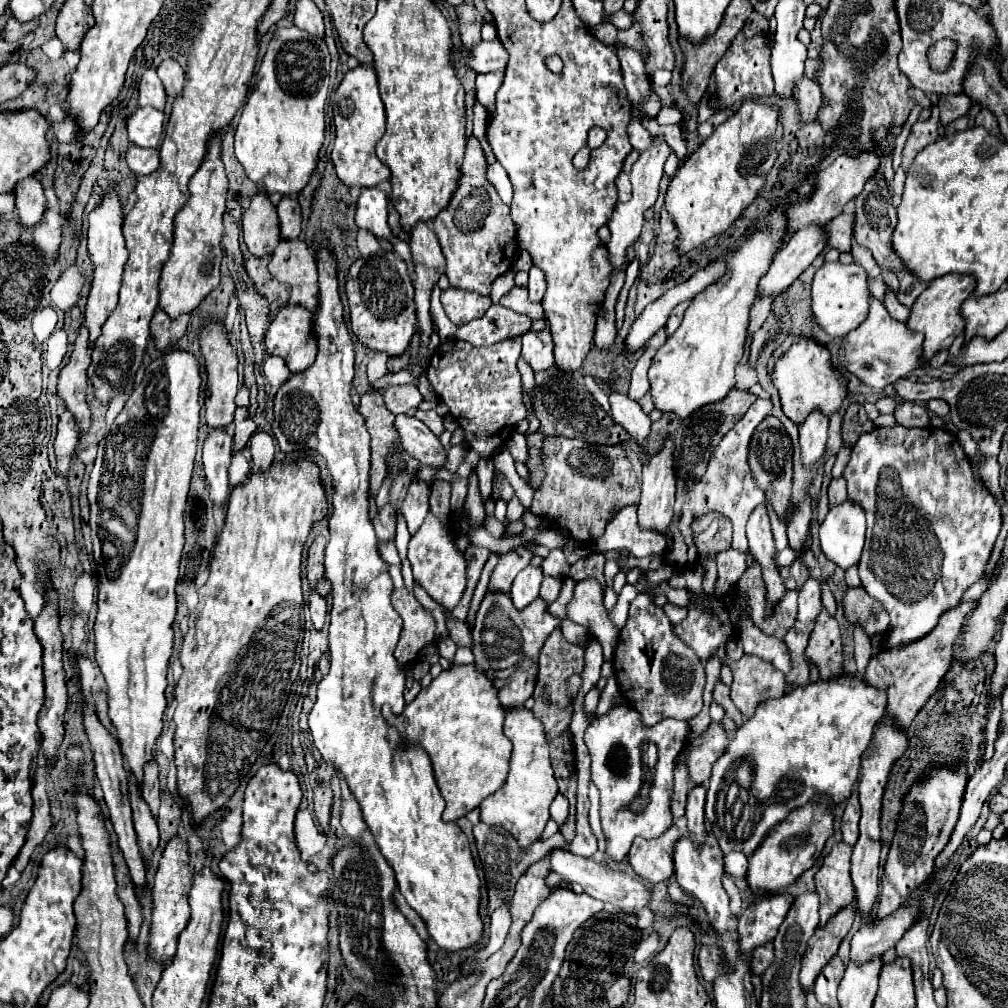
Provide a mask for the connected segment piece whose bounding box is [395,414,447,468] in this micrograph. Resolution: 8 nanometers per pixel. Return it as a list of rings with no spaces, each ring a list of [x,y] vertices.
[[[397,414],[395,426],[399,430],[401,446],[411,458],[419,460],[423,466],[443,468],[447,460],[447,452],[443,444],[439,442],[439,438],[431,434],[429,428],[421,420],[409,418],[405,414]]]

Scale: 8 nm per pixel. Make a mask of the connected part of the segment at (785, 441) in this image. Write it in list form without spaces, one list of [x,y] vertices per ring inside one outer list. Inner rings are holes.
[[[767,416],[757,430],[753,432],[751,446],[749,446],[749,466],[753,472],[755,482],[759,488],[765,492],[767,500],[771,502],[775,514],[779,516],[781,522],[785,522],[785,514],[791,506],[791,484],[793,484],[793,444],[791,438],[781,424],[779,418]]]

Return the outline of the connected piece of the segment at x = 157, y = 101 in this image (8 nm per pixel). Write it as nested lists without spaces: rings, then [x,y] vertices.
[[[149,68],[139,80],[139,106],[153,106],[157,110],[165,106],[165,90],[155,68]]]

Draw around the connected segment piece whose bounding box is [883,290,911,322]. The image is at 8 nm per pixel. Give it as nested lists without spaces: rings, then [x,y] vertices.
[[[891,290],[887,292],[887,296],[885,296],[885,302],[883,302],[883,304],[885,304],[887,312],[891,314],[891,318],[895,318],[895,320],[899,320],[899,322],[907,322],[907,318],[909,318],[911,310],[909,310],[907,306],[903,306]]]

